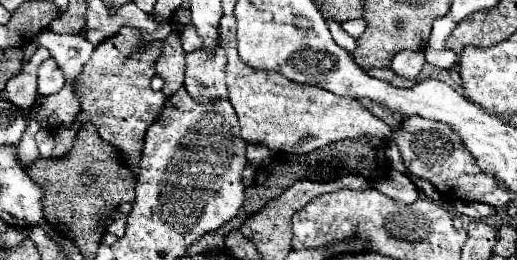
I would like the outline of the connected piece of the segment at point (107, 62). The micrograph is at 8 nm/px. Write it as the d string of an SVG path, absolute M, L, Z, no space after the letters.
M122 28L122 32L100 46L94 48L94 54L90 60L84 64L82 74L72 82L76 88L76 96L80 102L80 112L74 118L70 126L64 128L52 128L50 134L54 138L54 150L52 156L60 158L64 156L70 148L72 142L70 134L74 136L86 120L92 120L92 124L98 128L100 136L120 148L128 156L128 168L136 174L138 172L138 162L140 162L140 152L142 152L142 140L146 134L146 128L158 120L158 112L162 112L162 104L166 96L160 92L152 92L150 80L154 76L154 56L158 56L158 48L162 48L162 42L150 44L150 50L144 50L138 46L138 32L134 28Z

